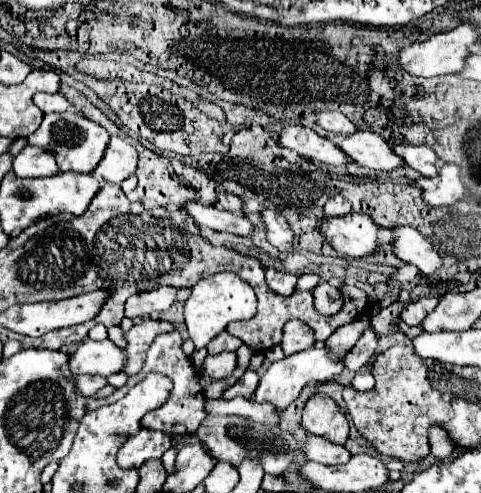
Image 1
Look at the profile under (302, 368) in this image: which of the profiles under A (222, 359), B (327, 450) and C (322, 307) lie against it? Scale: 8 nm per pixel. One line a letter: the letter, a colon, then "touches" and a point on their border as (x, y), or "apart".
A: apart
B: apart
C: apart

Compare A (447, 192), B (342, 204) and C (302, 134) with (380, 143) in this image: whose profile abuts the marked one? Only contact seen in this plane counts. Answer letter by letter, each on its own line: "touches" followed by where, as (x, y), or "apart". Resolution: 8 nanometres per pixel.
A: apart
B: apart
C: touches (343, 152)

